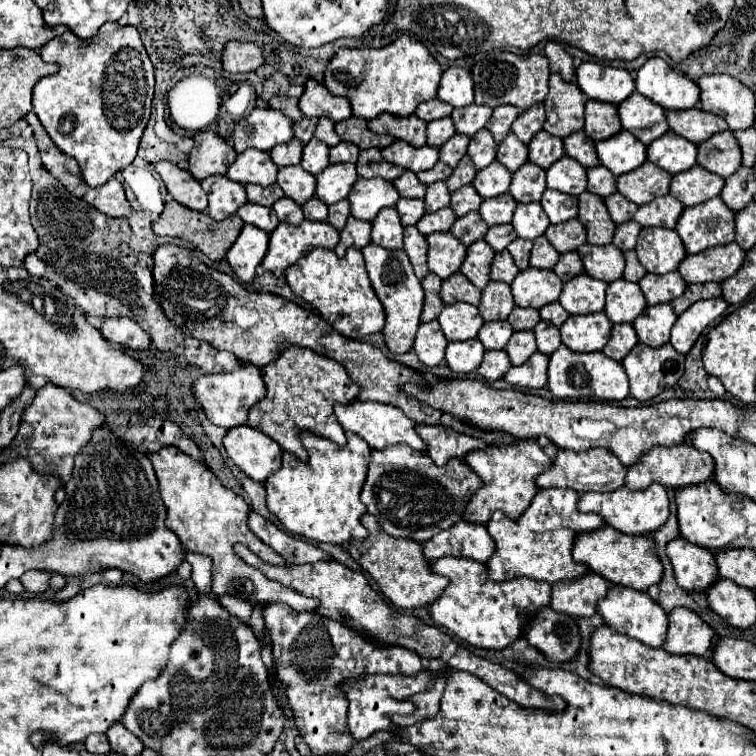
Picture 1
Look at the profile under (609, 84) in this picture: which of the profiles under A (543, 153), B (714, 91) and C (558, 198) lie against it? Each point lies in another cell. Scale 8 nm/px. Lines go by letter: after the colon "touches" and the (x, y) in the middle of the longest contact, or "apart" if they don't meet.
A: apart
B: apart
C: apart

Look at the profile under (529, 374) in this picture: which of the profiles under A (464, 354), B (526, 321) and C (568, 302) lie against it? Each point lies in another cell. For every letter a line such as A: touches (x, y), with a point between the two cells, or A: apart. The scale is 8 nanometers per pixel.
A: apart
B: apart
C: apart

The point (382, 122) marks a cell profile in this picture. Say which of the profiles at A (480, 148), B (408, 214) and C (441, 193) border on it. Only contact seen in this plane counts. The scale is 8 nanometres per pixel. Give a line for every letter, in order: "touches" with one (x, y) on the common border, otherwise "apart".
A: apart
B: apart
C: apart

